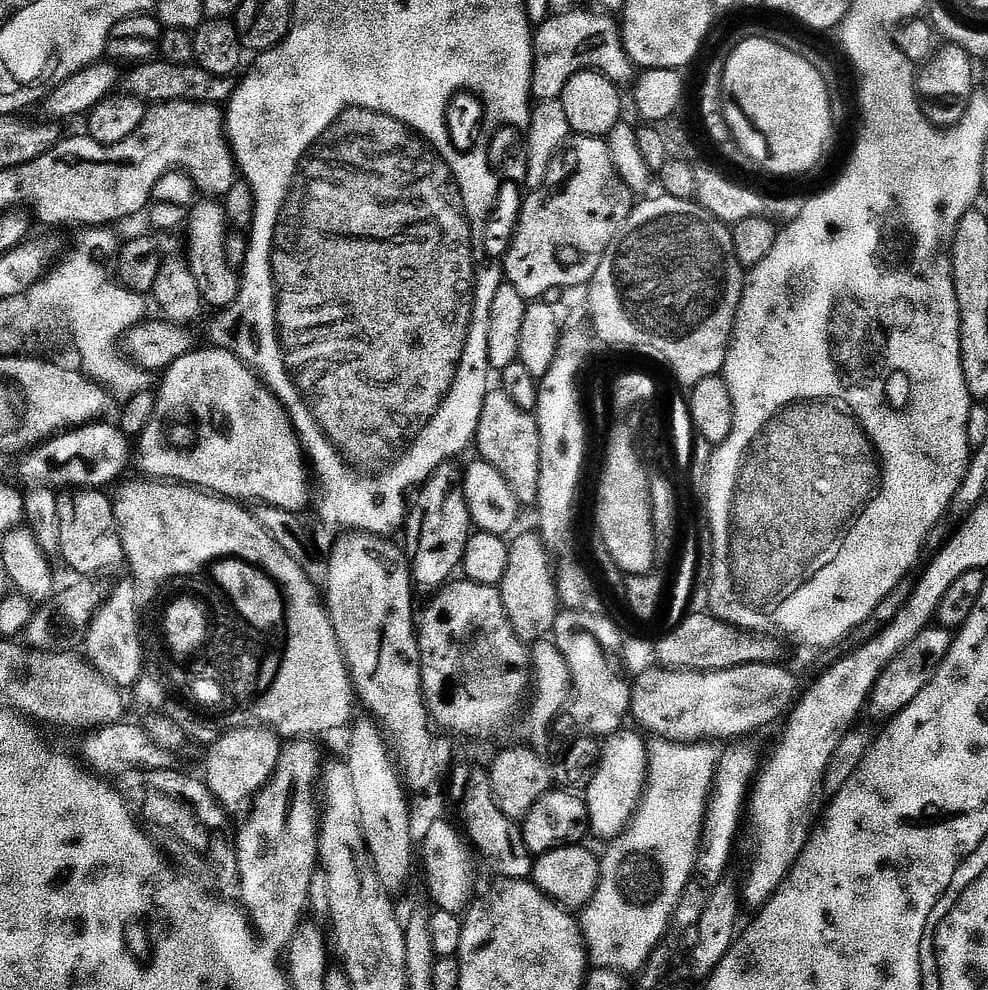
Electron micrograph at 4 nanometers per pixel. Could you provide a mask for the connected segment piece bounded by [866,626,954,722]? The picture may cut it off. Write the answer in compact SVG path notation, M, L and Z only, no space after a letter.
M929 626L921 630L918 636L907 644L882 670L876 684L872 687L871 695L868 697L867 715L870 714L881 722L887 722L895 718L907 704L914 702L916 695L928 685L929 679L946 658L953 639L953 633L947 628Z

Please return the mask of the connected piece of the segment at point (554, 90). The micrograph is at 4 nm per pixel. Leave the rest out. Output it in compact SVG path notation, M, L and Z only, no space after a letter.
M560 10L549 15L539 25L536 36L538 63L532 67L532 95L540 102L559 101L566 82L579 72L598 71L611 73L611 68L621 68L628 72L634 64L624 46L622 24L615 15L604 10L578 12L579 10Z

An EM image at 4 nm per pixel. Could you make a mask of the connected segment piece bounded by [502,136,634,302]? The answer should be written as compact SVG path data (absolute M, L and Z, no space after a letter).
M576 136L563 156L568 177L553 188L541 186L527 193L528 201L520 208L516 237L508 248L508 257L505 258L504 264L502 263L507 283L516 287L530 302L547 297L544 295L554 291L555 288L572 288L575 284L586 283L587 280L595 281L601 271L599 268L604 255L606 260L610 249L621 235L620 227L627 222L628 215L632 212L634 194L628 189L626 182L616 169L607 139L599 136Z

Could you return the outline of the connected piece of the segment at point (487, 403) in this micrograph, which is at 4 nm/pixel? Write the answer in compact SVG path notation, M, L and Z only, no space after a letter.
M489 391L482 406L474 448L480 451L477 452L479 459L495 464L504 473L515 488L521 505L535 505L540 477L540 427L531 411L516 404L507 391Z

